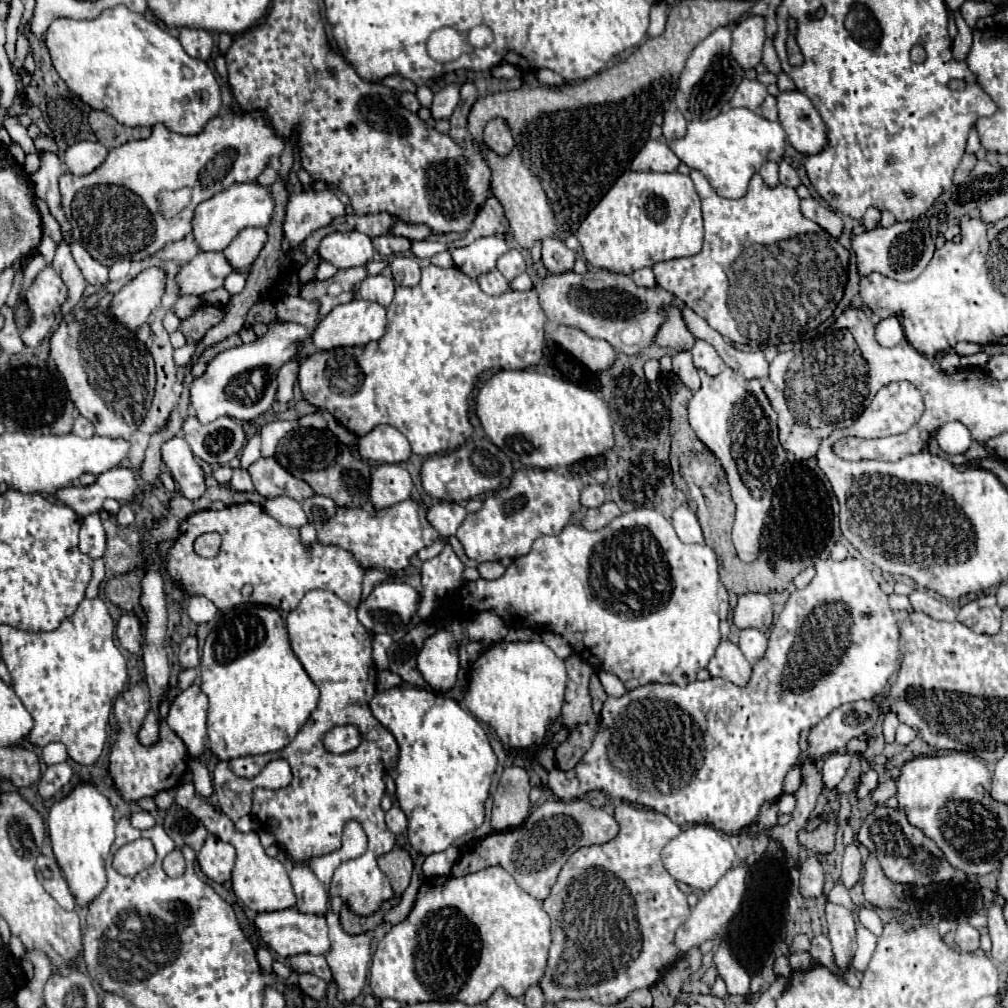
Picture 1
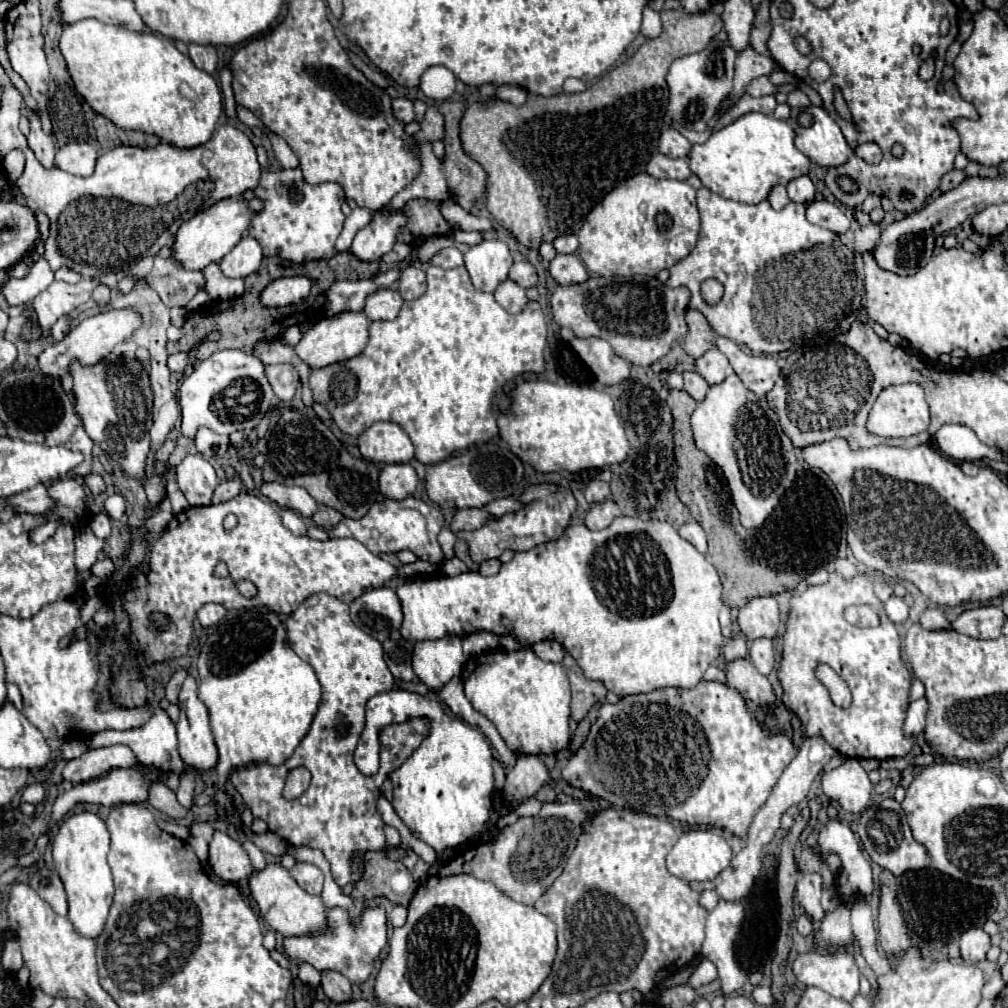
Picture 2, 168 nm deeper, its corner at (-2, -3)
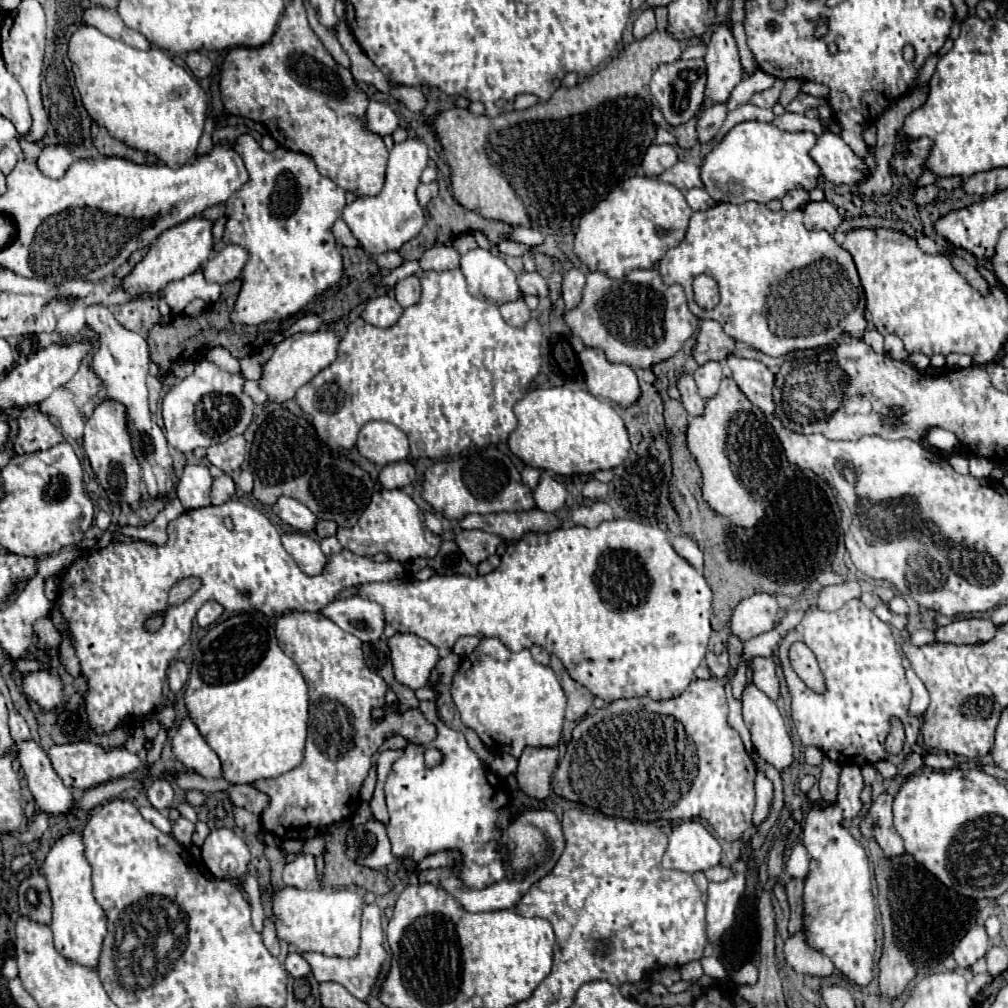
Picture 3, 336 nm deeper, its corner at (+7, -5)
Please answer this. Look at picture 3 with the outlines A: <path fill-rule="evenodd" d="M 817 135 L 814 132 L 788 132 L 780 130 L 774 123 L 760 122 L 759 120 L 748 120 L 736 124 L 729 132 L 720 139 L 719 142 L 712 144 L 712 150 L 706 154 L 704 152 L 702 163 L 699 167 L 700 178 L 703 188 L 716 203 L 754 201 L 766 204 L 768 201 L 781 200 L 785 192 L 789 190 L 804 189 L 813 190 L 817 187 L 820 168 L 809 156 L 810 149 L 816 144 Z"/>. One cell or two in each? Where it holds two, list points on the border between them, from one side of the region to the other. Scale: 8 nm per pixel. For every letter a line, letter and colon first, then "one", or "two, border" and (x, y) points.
A: one

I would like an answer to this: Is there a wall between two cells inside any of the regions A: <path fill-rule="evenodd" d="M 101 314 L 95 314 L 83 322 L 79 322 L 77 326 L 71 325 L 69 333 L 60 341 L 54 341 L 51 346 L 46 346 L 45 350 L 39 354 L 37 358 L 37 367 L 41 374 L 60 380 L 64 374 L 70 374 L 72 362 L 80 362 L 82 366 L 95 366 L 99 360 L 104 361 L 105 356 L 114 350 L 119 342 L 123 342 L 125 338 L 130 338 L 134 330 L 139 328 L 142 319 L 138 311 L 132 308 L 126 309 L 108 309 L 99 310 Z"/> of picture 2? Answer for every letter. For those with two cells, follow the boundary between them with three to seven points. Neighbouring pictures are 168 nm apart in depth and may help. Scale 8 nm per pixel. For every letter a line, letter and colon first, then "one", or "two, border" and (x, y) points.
A: one

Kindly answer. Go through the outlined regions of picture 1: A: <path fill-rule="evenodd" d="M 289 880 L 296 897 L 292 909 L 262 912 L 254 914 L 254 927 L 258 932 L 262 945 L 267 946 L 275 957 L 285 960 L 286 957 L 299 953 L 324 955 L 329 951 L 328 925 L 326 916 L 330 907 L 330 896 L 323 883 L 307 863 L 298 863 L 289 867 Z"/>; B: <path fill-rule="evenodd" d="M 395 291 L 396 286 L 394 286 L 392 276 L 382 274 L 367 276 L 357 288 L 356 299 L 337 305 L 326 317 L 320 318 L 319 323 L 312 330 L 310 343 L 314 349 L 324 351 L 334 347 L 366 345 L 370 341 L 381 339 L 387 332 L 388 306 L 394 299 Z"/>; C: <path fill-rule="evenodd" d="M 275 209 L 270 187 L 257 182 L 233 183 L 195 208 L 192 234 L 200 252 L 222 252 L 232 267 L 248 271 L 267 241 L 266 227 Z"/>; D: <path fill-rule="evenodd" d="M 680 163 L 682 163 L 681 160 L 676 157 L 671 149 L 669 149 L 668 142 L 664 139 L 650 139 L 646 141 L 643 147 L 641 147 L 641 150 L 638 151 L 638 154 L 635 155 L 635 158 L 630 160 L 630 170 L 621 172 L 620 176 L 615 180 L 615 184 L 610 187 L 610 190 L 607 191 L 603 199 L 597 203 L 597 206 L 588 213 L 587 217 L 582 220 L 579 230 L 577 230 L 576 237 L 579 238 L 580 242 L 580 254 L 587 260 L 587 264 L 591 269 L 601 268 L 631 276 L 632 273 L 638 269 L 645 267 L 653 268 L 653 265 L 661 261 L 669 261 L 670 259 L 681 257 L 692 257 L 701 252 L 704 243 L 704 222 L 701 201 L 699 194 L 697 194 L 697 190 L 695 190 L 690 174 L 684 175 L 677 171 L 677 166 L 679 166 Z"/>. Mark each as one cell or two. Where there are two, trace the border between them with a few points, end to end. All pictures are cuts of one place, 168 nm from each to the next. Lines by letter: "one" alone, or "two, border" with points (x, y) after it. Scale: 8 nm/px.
A: two, border (294, 907), (298, 912), (319, 914), (325, 917)
B: two, border (357, 297), (374, 300), (387, 307)
C: two, border (265, 228), (262, 226), (247, 226), (243, 228), (222, 252)
D: two, border (630, 170), (653, 170), (676, 170)

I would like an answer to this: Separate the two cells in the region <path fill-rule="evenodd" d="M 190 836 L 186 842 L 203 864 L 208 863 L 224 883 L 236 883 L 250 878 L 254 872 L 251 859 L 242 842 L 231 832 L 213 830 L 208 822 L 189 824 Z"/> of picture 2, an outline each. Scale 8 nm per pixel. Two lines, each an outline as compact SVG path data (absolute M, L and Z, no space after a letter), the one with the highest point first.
M199 822L189 824L190 836L186 842L193 848L194 854L203 864L208 863L209 844L213 839L214 832L211 824L208 822Z
M214 832L209 844L208 864L224 883L236 883L250 878L254 872L251 859L242 842L231 832Z

